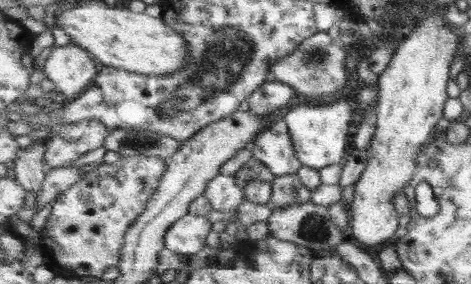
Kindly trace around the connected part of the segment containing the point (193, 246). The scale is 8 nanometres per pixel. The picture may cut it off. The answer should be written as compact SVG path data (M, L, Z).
M188 213L167 231L166 248L180 257L194 256L206 247L206 237L212 228L207 217Z

